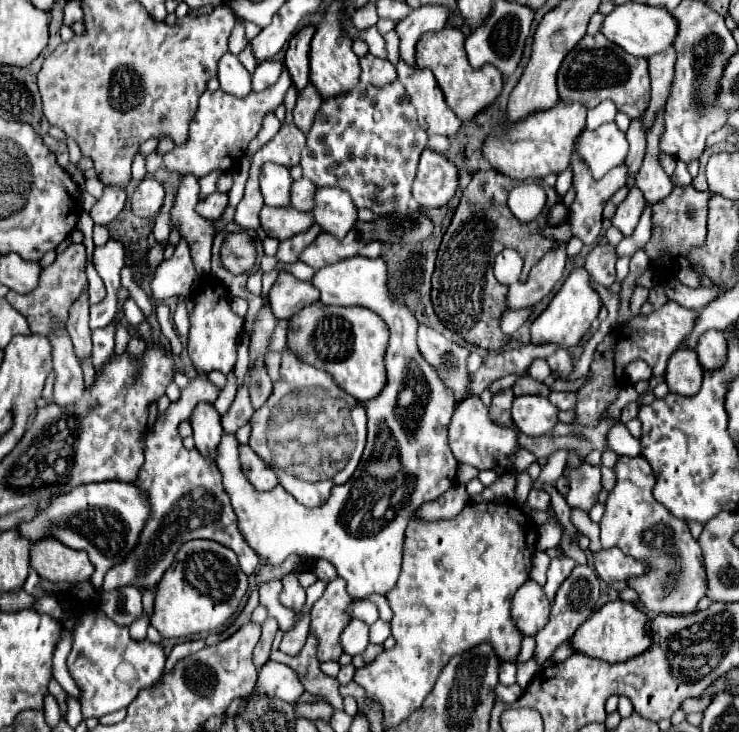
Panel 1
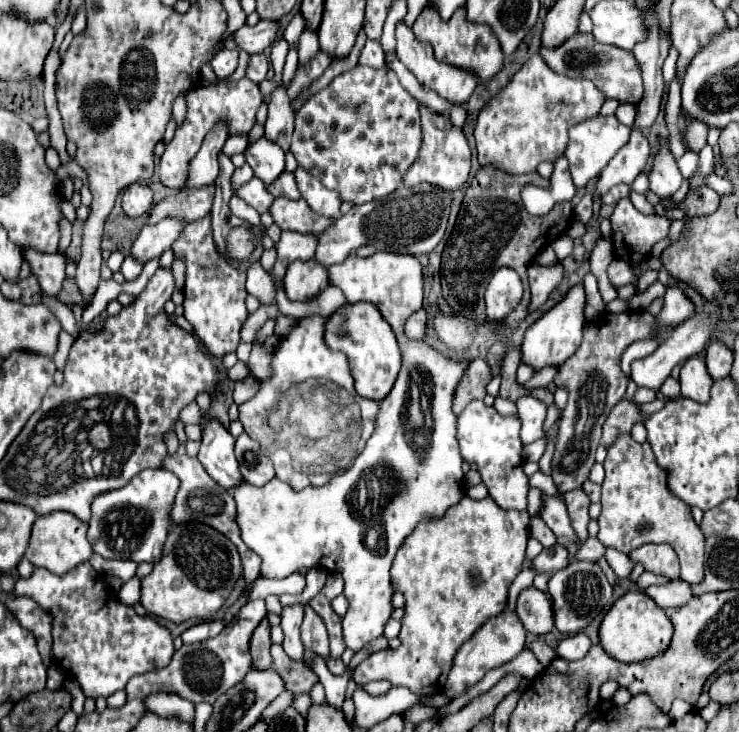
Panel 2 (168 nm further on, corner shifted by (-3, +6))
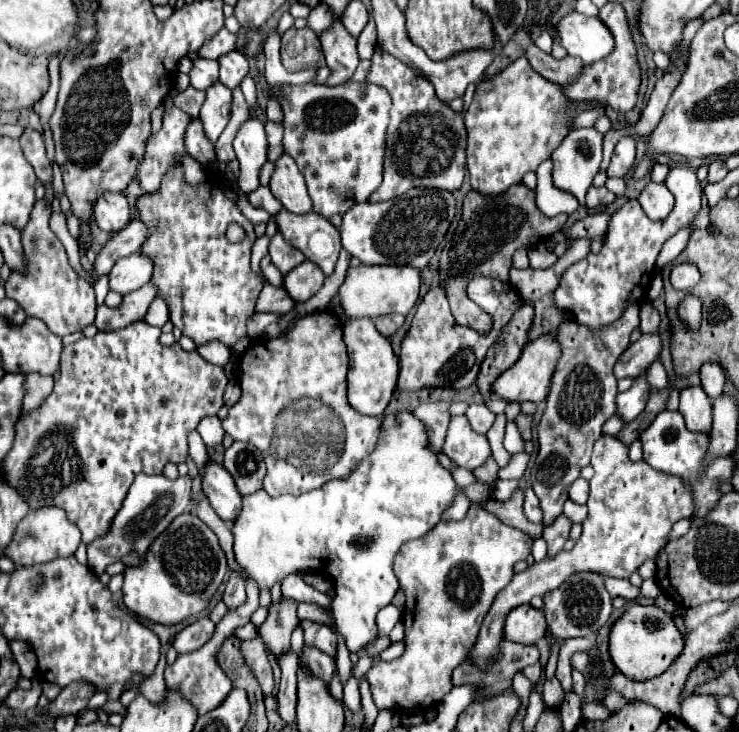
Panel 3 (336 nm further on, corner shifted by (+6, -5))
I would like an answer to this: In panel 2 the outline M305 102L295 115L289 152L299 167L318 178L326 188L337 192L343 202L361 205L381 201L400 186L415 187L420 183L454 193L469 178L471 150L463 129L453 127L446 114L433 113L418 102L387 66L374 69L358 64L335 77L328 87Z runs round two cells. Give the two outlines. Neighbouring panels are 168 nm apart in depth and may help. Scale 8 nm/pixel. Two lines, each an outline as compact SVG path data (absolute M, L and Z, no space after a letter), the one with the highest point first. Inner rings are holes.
M358 64L353 69L350 69L350 71L346 71L342 73L342 75L340 74L335 77L328 87L318 91L318 93L314 93L314 95L311 95L305 102L306 103L298 109L298 112L296 112L295 129L292 134L291 147L289 150L289 152L294 155L299 167L308 171L313 177L318 178L326 188L333 189L337 192L343 202L349 201L356 205L370 201L381 201L382 198L386 198L390 193L393 193L395 189L399 189L400 186L403 186L403 177L418 158L420 146L422 145L421 102L418 102L417 98L412 96L410 92L400 84L398 76L396 76L396 73L394 73L392 69L389 69L387 66L374 69Z
M420 105L422 145L418 158L403 177L403 186L415 187L428 183L455 192L465 185L470 173L471 150L462 128L452 126L446 114L433 113L425 105Z

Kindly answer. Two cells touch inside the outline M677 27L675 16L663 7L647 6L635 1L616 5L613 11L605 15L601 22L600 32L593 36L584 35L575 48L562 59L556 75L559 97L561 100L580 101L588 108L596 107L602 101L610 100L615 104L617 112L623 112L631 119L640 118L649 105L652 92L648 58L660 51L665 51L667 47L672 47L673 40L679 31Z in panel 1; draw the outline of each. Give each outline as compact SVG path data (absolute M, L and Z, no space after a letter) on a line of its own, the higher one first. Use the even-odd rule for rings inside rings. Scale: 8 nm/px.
M627 1L622 5L616 5L613 11L605 15L601 22L600 32L611 43L615 43L615 46L621 47L632 57L649 58L660 51L665 51L667 47L672 47L673 40L679 31L677 27L675 16L671 15L667 9Z
M601 32L593 36L584 35L575 48L567 53L557 72L556 85L561 100L580 101L588 108L610 100L617 112L623 112L631 119L643 115L652 92L648 58L632 57Z

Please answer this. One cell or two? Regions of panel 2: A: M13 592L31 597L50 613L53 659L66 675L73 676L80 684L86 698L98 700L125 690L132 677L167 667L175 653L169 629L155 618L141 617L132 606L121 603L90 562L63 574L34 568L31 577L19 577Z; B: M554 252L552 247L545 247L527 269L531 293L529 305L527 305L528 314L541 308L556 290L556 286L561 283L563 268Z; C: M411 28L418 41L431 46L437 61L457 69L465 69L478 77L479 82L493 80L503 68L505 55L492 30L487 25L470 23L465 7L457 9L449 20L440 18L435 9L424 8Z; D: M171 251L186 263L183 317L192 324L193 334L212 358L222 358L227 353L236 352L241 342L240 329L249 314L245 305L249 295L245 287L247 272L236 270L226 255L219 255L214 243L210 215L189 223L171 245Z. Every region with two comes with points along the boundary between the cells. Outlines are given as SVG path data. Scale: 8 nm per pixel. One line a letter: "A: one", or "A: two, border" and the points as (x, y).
A: one
B: two, border (534, 262), (543, 266), (559, 264)
C: one
D: one

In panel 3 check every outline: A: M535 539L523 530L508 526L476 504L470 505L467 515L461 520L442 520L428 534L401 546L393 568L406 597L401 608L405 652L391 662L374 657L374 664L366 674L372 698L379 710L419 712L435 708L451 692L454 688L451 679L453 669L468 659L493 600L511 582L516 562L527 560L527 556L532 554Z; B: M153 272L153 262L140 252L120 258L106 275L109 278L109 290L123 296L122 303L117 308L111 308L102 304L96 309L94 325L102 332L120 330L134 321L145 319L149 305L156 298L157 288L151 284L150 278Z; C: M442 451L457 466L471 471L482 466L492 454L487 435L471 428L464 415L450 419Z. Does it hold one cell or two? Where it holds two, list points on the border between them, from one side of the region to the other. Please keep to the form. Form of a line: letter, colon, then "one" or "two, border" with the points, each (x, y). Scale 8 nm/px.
A: one
B: two, border (150, 281), (136, 290), (123, 297)
C: one

